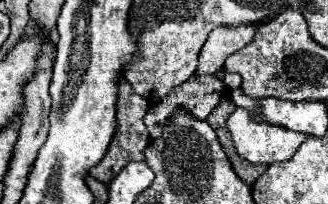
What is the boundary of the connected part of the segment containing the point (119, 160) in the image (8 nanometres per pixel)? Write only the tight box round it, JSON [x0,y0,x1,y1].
[88,77,150,183]

